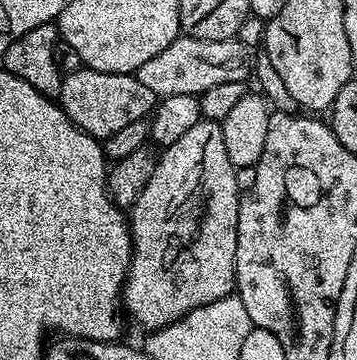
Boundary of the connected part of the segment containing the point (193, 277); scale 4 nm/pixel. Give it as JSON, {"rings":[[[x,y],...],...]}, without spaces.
{"rings":[[[203,118],[183,138],[158,155],[155,174],[151,174],[151,182],[143,186],[143,194],[139,194],[128,217],[129,230],[133,233],[133,260],[125,278],[123,304],[126,309],[129,307],[129,316],[135,323],[142,324],[145,330],[156,330],[199,306],[219,302],[219,298],[234,291],[240,205],[236,168],[227,158],[221,125]]]}

